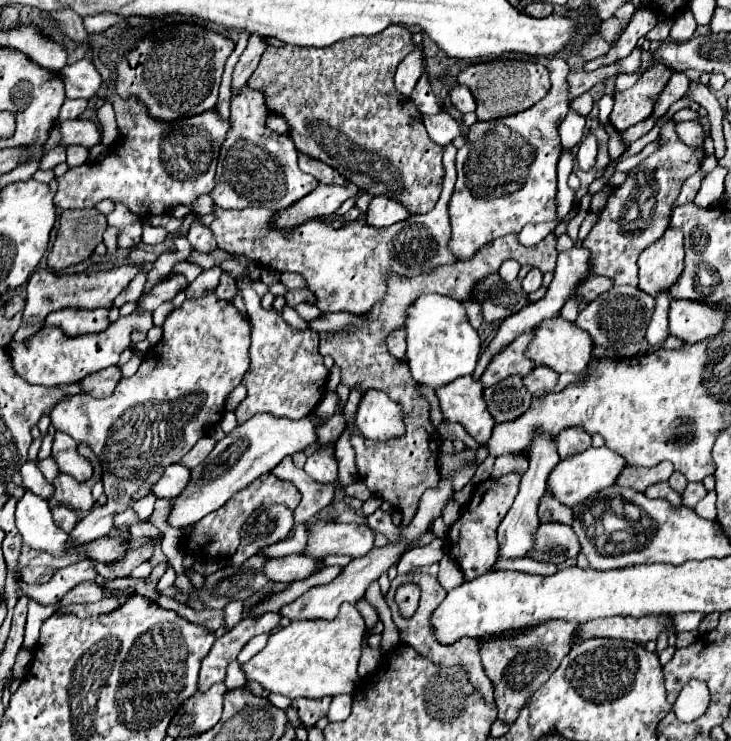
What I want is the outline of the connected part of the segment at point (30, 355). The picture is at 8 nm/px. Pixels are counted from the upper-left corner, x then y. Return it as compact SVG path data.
M149 310L133 312L129 316L117 318L105 332L101 334L85 334L85 336L65 336L59 328L45 328L37 336L33 336L27 344L25 342L11 342L7 346L7 352L13 360L15 372L25 378L29 384L39 386L57 386L57 384L75 384L83 376L103 370L111 364L119 362L119 354L131 346L131 332L147 332L153 326Z

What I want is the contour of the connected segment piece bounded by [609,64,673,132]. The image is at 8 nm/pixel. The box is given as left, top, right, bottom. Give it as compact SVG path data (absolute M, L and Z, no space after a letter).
M659 64L651 70L647 70L633 88L625 92L615 94L615 106L609 116L611 124L621 132L637 122L643 122L645 118L651 116L651 110L667 86L673 70Z

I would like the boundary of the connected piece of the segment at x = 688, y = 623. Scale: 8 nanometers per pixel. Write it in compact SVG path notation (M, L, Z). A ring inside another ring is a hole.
M683 612L683 614L675 614L673 622L677 632L685 632L685 630L697 630L699 624L703 620L701 612Z

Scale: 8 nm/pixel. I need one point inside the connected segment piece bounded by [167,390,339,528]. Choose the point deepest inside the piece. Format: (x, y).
(256, 447)

